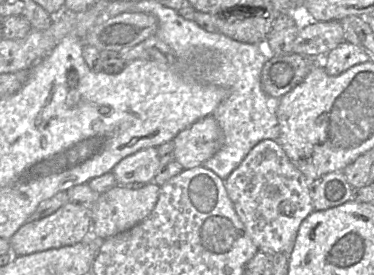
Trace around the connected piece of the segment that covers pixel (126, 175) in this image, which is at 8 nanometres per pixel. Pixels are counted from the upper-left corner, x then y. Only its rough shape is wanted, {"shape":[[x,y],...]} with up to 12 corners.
{"shape":[[157,149],[125,157],[112,169],[117,184],[148,184],[160,166]]}

